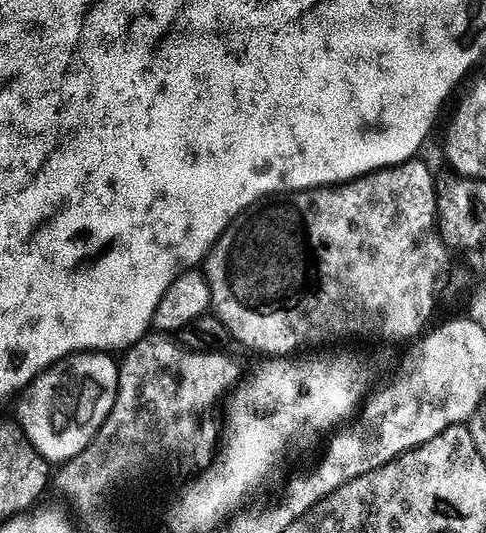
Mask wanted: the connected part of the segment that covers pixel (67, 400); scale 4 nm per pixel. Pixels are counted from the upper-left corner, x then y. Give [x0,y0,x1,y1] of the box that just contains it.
[16,351,118,465]

